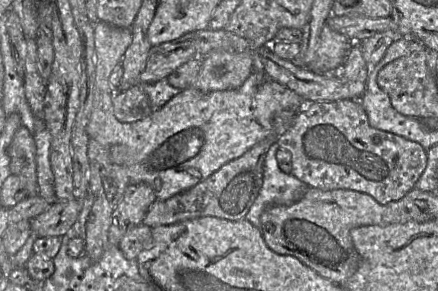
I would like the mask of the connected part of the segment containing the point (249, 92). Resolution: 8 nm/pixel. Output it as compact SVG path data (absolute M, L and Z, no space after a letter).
M103 21L94 27L96 52L96 77L93 111L87 133L101 146L110 149L111 161L128 168L130 184L150 185L158 199L167 200L184 192L219 170L224 164L241 157L252 147L264 140L272 131L277 114L284 110L300 111L304 99L294 91L267 77L264 70L254 71L239 88L203 93L194 87L181 90L163 107L154 109L146 118L133 123L120 122L113 112L113 98L117 93L110 83L110 75L133 40L131 28L118 28Z

